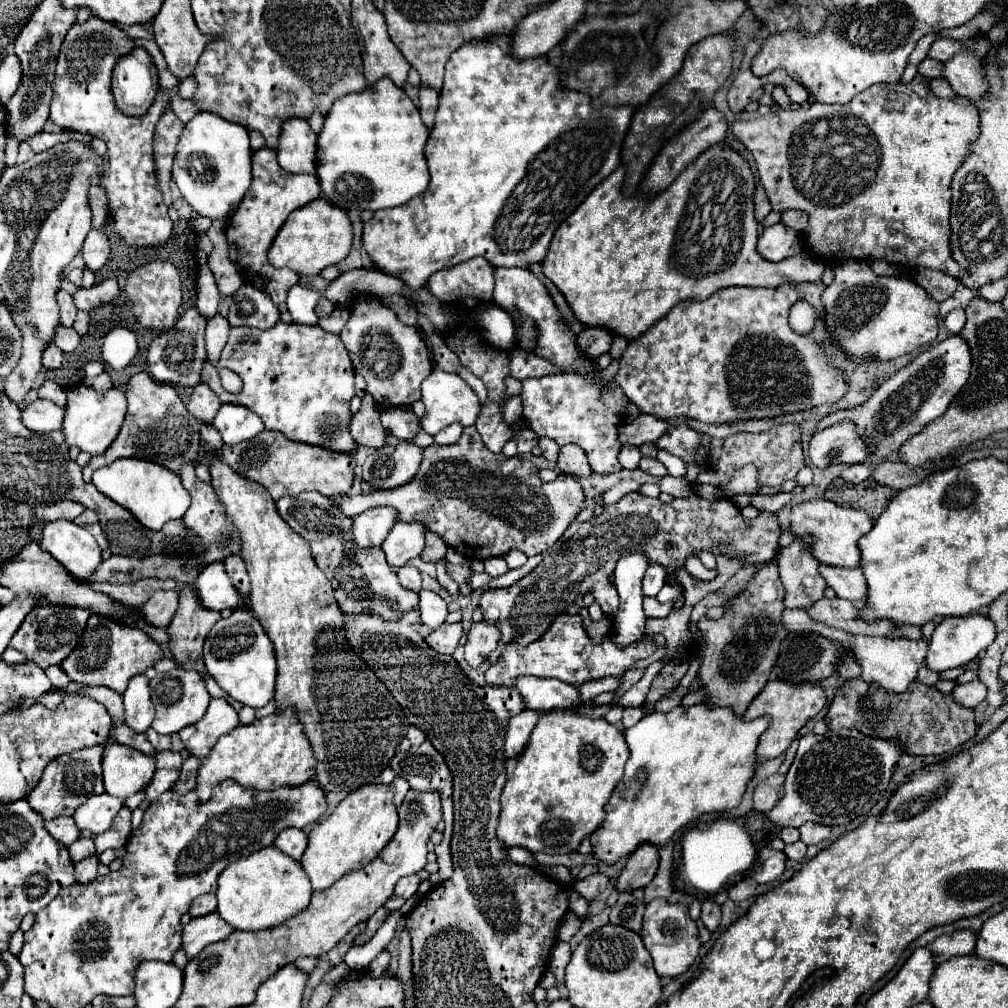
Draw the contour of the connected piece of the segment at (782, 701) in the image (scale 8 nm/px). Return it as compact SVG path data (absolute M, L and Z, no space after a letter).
M783 680L767 682L767 686L759 692L757 700L753 700L753 704L747 708L747 712L745 712L745 716L743 716L743 720L753 720L753 718L759 718L759 716L769 716L769 718L771 718L771 724L769 724L769 728L761 734L759 744L757 744L757 750L755 750L757 764L781 756L781 754L789 748L789 744L795 740L797 732L799 732L817 712L821 712L823 706L825 706L825 692L823 692L821 684L817 684L817 682L815 682L815 684L809 684L809 682L803 682L803 684L789 684L789 682L783 682Z

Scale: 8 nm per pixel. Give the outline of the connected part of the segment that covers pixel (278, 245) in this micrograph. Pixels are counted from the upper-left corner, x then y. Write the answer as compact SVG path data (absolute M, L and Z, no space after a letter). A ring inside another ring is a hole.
M323 198L289 214L287 222L279 230L277 238L269 248L269 262L277 268L291 268L301 276L315 276L331 264L339 264L351 250L353 226L349 216L339 206L329 204Z

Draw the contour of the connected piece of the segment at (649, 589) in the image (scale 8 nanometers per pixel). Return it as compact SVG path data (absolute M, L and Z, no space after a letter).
M649 564L643 578L643 596L657 596L665 584L665 568L659 564Z

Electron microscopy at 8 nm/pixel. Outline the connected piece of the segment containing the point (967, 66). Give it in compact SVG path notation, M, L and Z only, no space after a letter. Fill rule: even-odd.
M961 52L953 56L949 62L945 62L945 80L951 84L955 94L973 102L983 98L987 92L983 66L973 54L967 52Z

